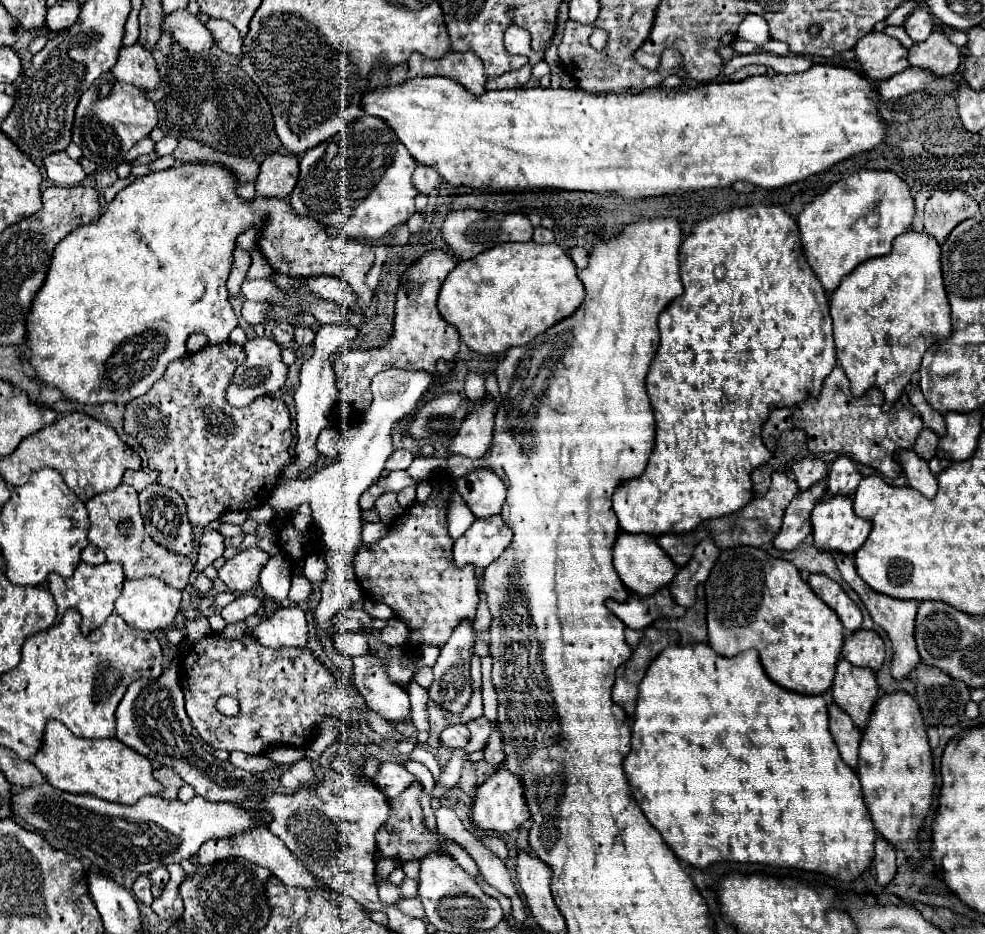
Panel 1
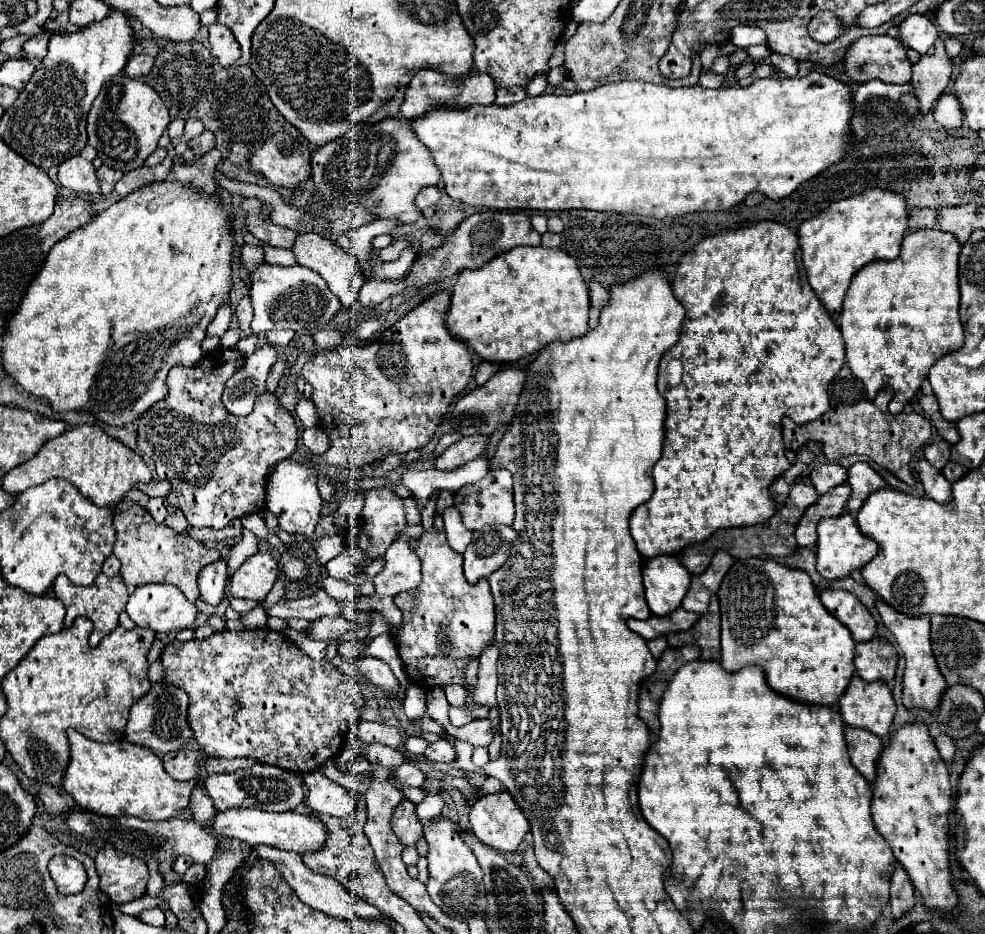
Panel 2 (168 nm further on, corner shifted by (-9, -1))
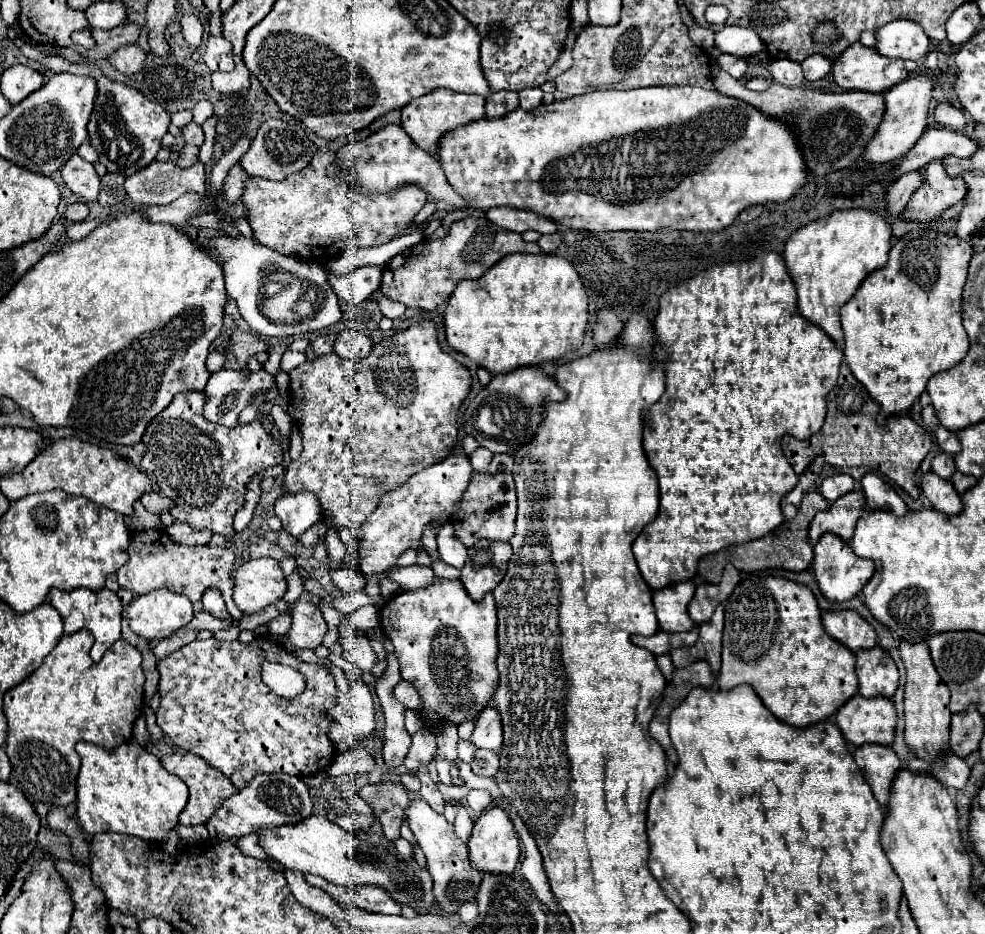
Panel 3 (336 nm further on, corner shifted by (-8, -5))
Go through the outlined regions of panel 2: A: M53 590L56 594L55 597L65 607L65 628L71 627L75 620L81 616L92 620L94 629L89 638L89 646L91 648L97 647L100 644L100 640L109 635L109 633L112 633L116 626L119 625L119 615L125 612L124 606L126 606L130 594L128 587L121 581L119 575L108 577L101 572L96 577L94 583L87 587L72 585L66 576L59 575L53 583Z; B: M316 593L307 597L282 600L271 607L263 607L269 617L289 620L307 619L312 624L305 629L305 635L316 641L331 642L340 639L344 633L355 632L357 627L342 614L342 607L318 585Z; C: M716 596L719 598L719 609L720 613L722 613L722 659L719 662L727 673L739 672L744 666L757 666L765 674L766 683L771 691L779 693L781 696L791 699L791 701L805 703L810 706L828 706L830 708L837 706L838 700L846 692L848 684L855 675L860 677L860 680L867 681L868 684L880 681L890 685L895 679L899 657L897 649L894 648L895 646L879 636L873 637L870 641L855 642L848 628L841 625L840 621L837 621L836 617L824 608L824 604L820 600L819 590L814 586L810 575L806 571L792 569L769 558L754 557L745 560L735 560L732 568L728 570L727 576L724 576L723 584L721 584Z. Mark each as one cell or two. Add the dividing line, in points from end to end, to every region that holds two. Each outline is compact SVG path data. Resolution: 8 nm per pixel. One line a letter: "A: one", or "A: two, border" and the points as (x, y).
A: one
B: two, border (341, 614), (323, 615), (311, 622)
C: two, border (856, 642), (852, 660), (856, 674)

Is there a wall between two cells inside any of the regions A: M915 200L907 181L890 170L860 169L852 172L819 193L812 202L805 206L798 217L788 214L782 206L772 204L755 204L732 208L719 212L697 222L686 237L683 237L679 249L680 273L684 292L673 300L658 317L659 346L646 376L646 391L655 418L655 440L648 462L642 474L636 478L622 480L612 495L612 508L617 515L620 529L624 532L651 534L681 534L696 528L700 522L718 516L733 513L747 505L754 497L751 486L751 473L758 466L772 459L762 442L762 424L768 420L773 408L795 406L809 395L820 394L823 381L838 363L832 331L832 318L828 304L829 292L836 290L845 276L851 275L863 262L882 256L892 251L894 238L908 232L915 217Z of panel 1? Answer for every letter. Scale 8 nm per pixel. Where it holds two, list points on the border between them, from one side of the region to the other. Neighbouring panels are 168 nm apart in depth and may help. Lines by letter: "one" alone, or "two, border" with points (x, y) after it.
A: two, border (796, 217), (800, 232), (800, 244), (804, 256), (821, 285), (828, 292)

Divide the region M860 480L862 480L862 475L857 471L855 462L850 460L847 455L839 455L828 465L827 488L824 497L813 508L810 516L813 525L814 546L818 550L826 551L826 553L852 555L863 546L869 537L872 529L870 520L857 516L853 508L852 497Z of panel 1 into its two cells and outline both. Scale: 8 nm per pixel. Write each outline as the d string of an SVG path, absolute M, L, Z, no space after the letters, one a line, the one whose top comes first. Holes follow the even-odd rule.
M839 455L828 465L827 488L823 498L829 499L836 495L853 496L860 480L862 475L857 471L855 462L847 455Z
M836 495L829 499L822 499L811 511L811 524L813 525L812 535L814 546L826 553L842 553L852 555L857 549L863 546L872 525L870 520L857 516L853 508L853 496Z

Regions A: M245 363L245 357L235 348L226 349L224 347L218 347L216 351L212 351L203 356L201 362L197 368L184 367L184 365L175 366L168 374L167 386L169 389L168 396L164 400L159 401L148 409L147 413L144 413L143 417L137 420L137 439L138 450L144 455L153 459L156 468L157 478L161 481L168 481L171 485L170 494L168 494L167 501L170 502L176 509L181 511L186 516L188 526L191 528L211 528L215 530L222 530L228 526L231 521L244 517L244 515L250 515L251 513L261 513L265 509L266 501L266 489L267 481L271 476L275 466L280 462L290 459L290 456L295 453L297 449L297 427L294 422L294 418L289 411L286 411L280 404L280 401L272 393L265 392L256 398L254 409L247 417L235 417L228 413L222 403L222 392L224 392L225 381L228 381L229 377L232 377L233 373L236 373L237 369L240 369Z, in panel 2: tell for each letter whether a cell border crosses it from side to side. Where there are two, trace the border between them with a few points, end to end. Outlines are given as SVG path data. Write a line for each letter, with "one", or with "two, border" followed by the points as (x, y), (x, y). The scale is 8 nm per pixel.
A: one

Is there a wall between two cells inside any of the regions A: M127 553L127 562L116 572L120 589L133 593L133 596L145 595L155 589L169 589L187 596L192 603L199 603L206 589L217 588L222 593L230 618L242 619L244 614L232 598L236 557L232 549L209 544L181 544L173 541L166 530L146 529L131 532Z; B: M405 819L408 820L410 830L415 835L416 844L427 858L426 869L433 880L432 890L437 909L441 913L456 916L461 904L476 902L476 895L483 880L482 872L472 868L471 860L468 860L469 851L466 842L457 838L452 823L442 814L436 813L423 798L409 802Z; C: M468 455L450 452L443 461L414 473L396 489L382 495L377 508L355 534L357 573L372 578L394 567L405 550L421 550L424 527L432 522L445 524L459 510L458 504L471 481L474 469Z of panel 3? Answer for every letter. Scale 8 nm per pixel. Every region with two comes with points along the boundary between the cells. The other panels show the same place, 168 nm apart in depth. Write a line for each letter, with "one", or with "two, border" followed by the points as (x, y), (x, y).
A: one
B: one
C: one

